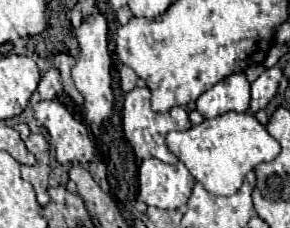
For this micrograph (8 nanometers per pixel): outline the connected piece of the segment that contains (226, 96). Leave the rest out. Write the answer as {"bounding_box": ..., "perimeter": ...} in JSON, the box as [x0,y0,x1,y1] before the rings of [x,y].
{"bounding_box":[197,72,249,118],"perimeter":[[[237,72],[201,94],[197,100],[197,112],[203,118],[215,118],[225,112],[247,112],[249,100],[249,80],[243,72]]]}

